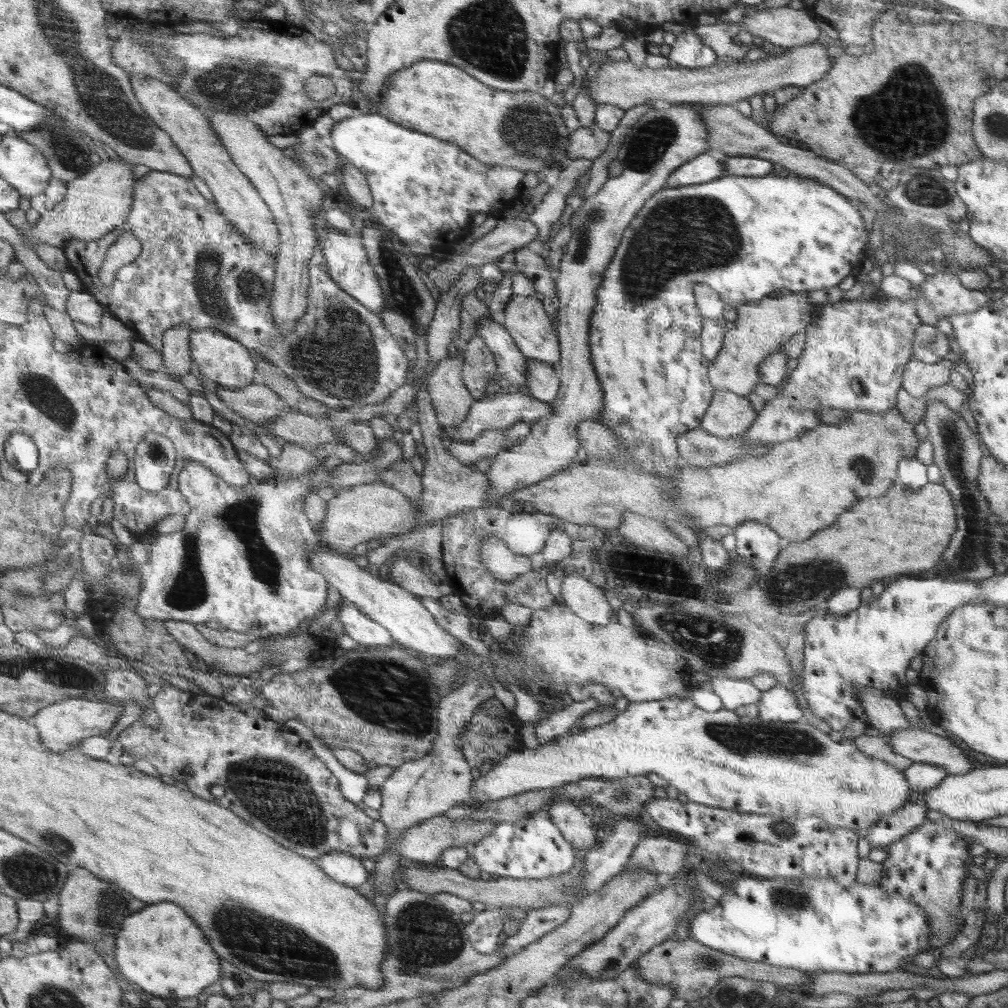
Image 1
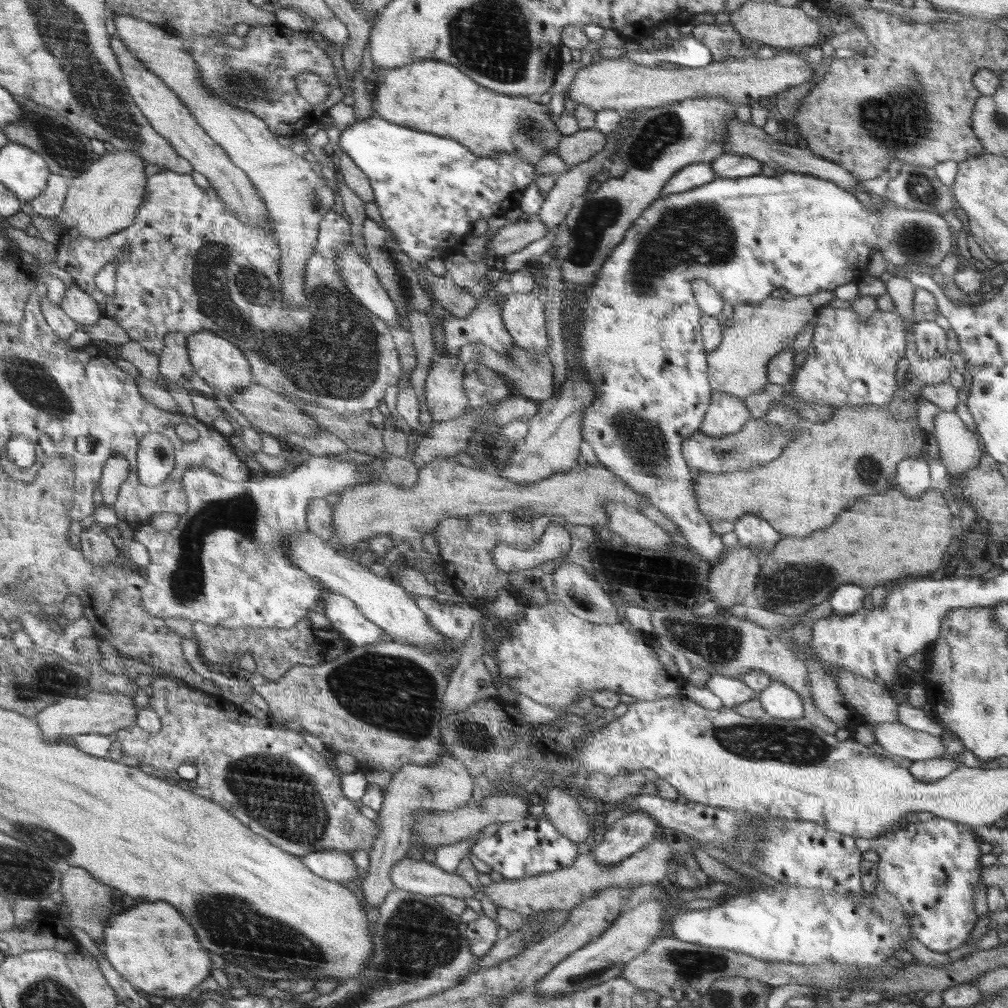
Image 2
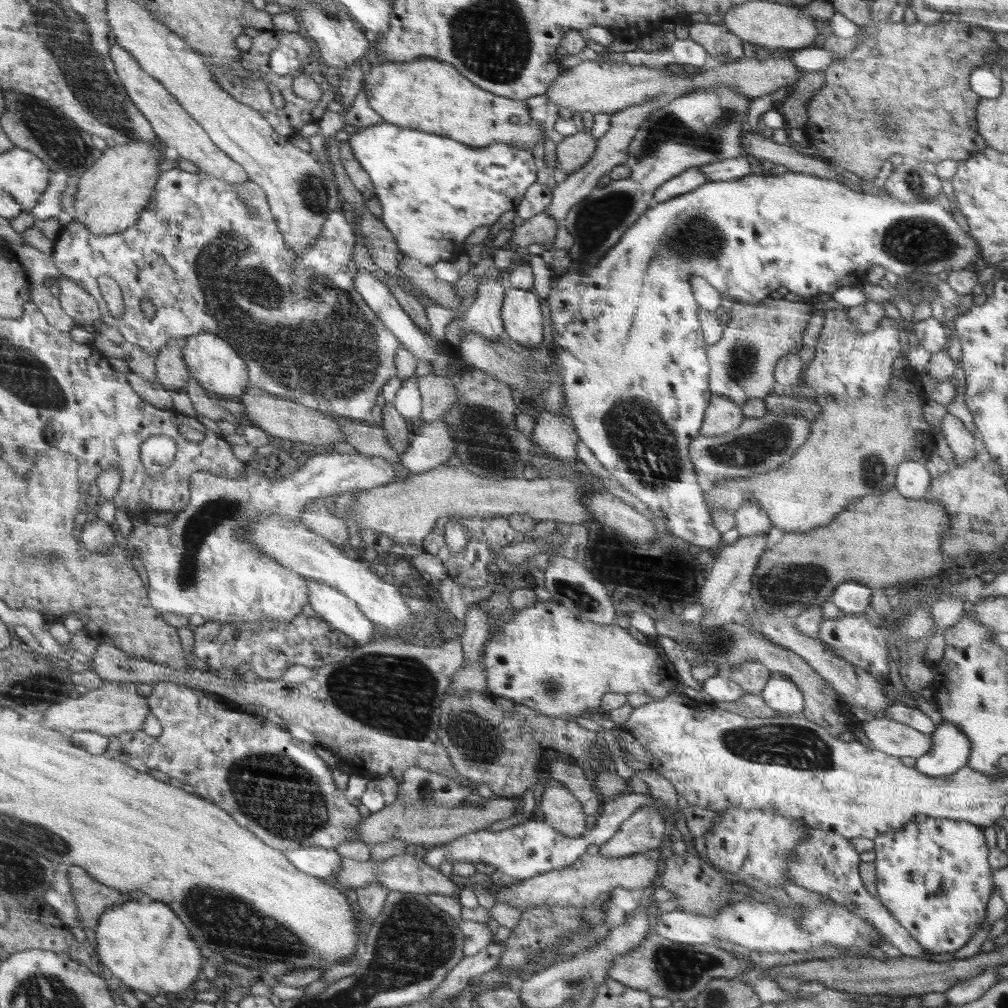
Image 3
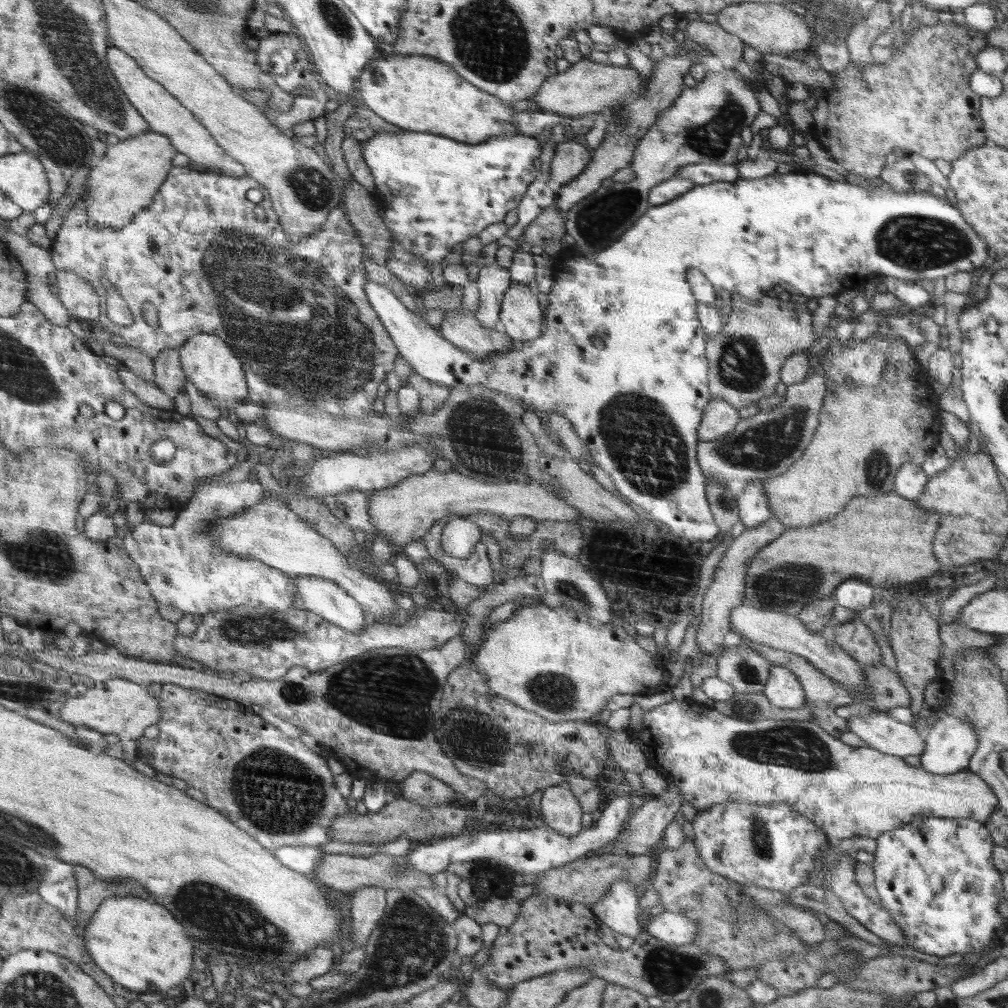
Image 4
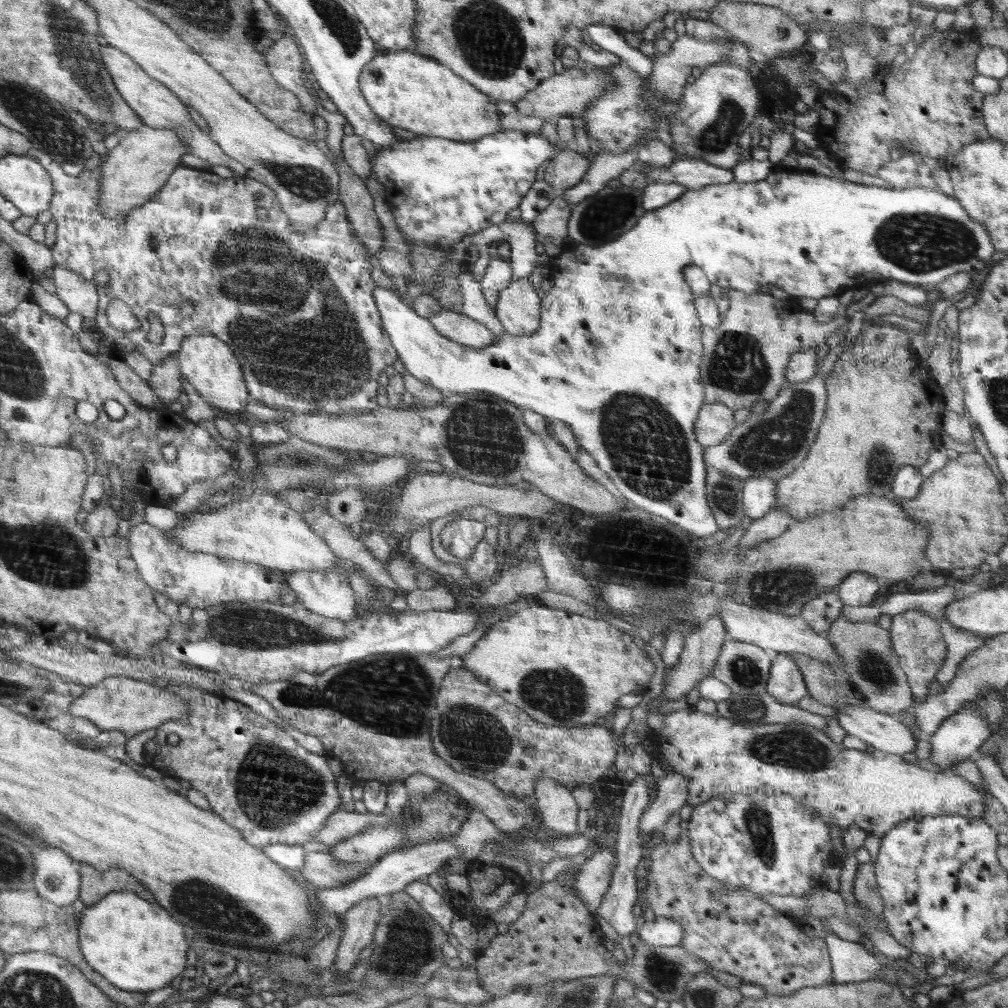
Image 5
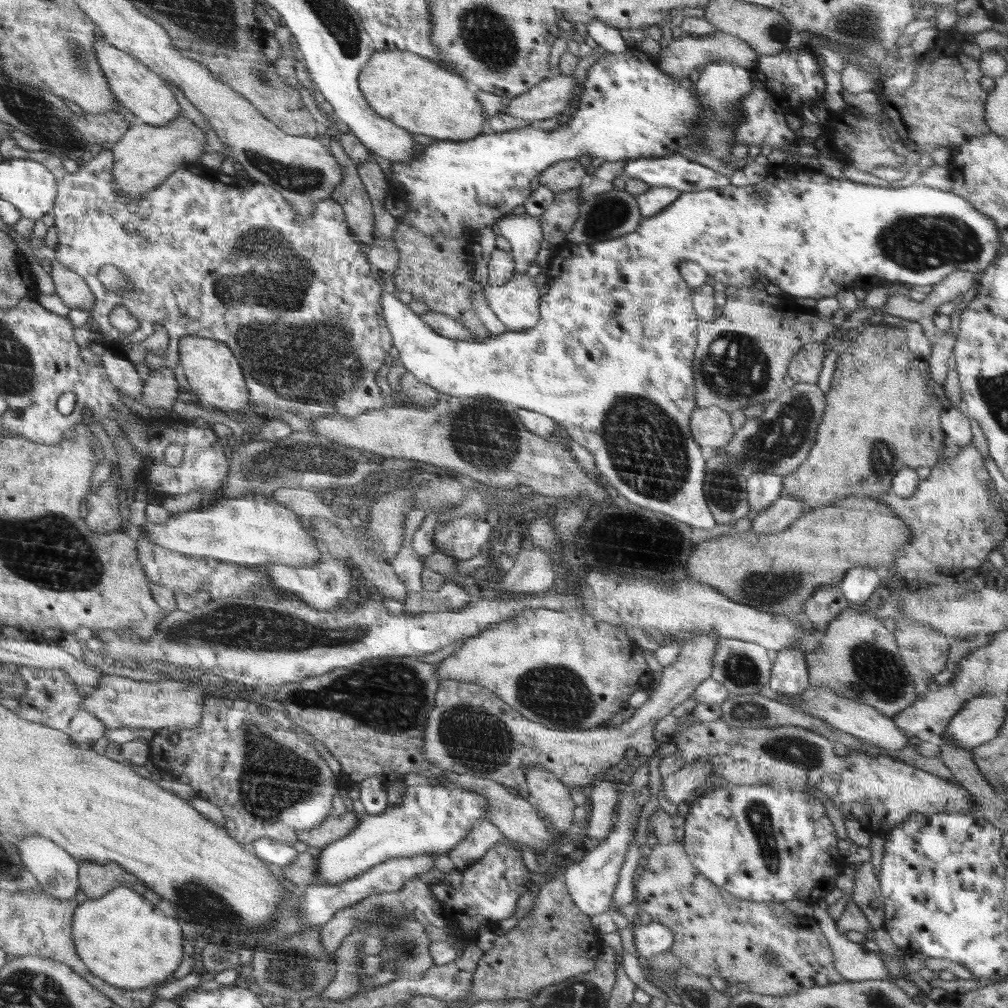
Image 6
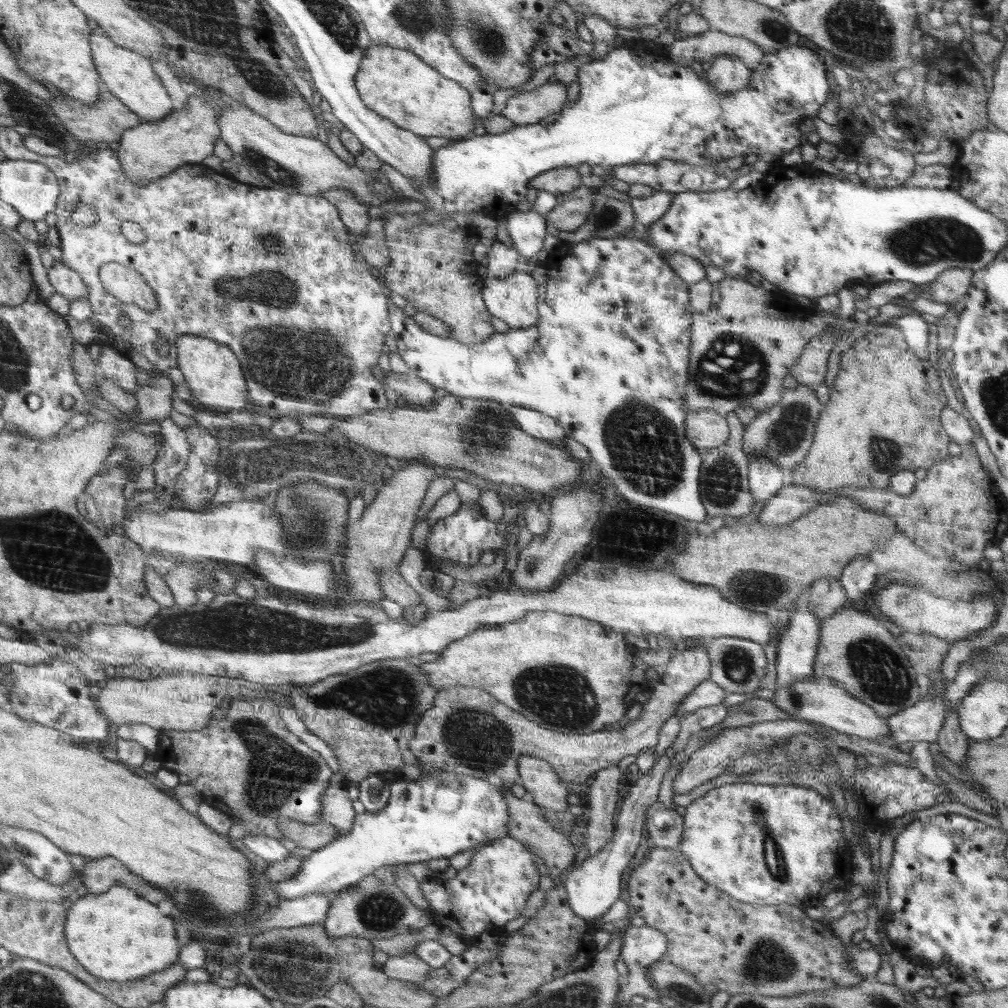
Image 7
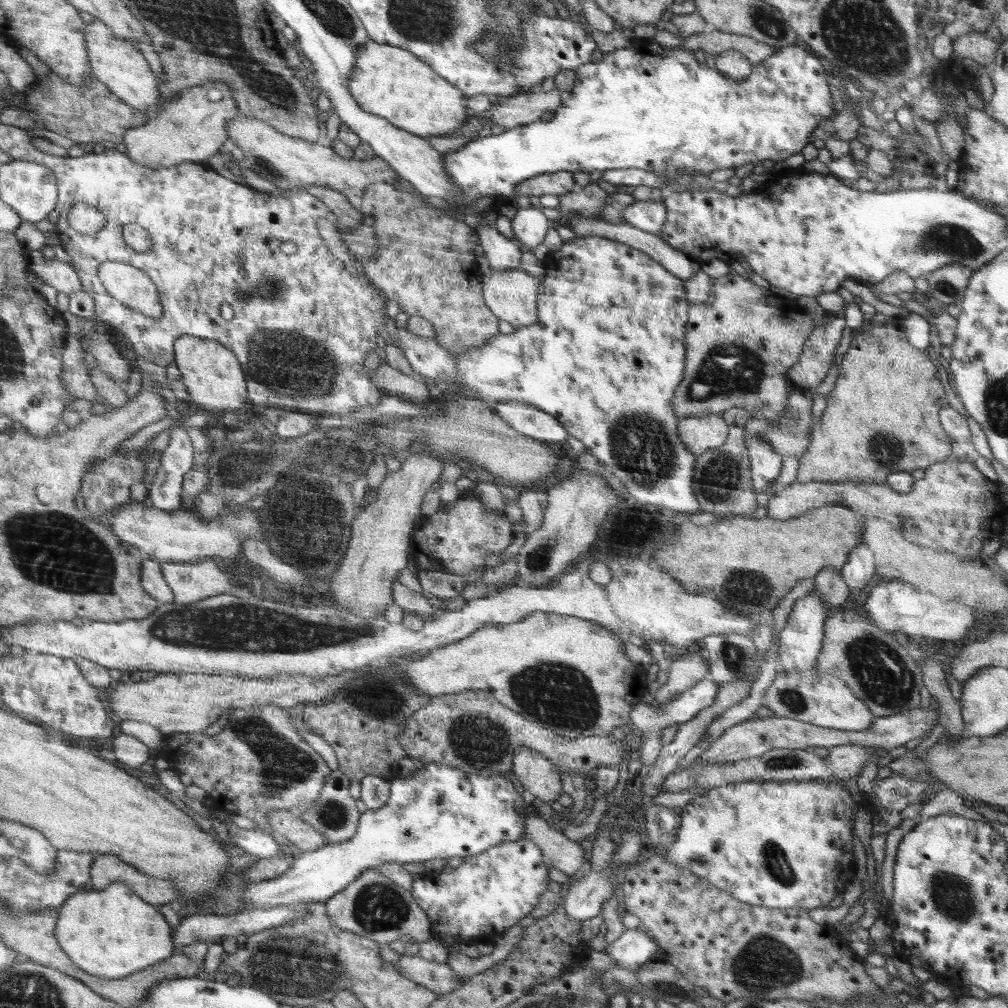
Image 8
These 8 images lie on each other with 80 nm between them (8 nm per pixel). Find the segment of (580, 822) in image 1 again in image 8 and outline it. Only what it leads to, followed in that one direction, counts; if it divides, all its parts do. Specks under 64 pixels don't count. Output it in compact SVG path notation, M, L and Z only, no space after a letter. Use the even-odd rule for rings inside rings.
M520 747L512 756L513 772L530 794L551 803L564 790L559 766L537 750Z

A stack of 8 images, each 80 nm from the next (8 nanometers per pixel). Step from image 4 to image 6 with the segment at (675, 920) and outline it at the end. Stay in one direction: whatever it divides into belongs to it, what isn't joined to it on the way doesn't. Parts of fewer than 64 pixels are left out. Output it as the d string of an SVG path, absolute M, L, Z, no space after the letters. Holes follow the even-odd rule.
M660 922L639 924L634 930L634 946L640 961L650 962L652 957L668 951L674 944L674 932Z

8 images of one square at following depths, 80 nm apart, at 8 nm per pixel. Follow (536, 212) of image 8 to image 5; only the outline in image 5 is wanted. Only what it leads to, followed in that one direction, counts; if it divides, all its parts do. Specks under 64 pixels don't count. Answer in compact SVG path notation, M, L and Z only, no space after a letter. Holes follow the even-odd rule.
M508 218L500 224L489 226L480 231L478 236L472 236L472 245L478 249L480 256L486 244L506 241L511 247L510 264L513 264L515 279L526 279L540 264L539 254L536 253L536 233L532 224L526 224L514 218Z

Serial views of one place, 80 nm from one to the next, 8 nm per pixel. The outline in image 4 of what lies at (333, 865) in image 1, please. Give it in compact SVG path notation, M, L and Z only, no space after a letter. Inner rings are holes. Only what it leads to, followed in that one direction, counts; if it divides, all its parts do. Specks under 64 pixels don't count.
M281 846L272 850L273 855L288 868L305 875L313 875L313 870L321 863L321 858L325 855L319 846Z

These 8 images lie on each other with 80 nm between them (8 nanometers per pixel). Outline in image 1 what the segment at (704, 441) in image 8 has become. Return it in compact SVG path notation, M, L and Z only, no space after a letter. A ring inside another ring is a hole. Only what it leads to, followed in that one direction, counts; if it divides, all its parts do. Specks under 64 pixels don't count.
M716 390L700 427L718 438L728 438L743 434L752 426L757 414L748 397L726 390Z

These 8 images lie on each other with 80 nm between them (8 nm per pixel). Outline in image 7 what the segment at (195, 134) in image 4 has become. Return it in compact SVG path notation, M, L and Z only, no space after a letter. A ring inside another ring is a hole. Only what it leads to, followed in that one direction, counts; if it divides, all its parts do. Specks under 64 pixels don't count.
M97 26L91 42L93 60L103 87L113 93L132 113L138 115L143 122L157 121L173 114L174 106L147 58L122 45L114 44L104 30Z

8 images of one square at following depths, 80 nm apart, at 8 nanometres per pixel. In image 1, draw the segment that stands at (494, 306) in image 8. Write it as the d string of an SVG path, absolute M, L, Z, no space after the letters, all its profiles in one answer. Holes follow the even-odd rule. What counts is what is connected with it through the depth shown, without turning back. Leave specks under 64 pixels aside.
M513 295L507 302L504 312L504 326L514 339L520 352L543 363L557 367L561 360L561 346L558 346L558 338L554 336L550 318L546 316L542 304L538 302L537 296Z

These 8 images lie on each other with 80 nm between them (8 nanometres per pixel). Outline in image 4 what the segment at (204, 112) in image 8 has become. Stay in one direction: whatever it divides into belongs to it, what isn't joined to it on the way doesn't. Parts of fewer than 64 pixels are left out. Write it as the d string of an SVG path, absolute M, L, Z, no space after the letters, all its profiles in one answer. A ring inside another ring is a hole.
M146 131L141 135L121 140L115 145L108 144L106 154L93 165L87 177L83 200L87 204L87 216L101 227L121 229L125 224L132 222L138 211L144 210L153 203L161 185L167 179L173 168L172 158L175 156L174 144L162 133Z

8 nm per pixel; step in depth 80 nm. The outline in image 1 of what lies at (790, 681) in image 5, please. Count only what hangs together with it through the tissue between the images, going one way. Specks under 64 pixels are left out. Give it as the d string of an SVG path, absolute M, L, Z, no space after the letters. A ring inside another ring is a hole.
M780 683L763 691L756 706L759 710L758 718L764 722L796 722L803 719L796 696Z

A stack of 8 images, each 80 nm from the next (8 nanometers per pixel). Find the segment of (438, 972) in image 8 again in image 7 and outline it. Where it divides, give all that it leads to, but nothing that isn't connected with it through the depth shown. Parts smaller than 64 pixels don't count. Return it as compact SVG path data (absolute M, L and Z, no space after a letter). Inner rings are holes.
M412 954L388 958L386 963L382 963L382 970L386 976L395 978L394 980L414 981L414 983L422 983L431 973L430 965Z

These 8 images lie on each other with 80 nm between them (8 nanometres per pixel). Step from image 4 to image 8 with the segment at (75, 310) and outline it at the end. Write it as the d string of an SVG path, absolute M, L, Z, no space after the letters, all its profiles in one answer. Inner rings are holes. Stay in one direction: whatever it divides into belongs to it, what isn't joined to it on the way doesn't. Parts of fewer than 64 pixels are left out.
M27 249L25 257L30 261L31 272L52 288L67 295L83 290L80 274L70 263L44 259L41 250Z

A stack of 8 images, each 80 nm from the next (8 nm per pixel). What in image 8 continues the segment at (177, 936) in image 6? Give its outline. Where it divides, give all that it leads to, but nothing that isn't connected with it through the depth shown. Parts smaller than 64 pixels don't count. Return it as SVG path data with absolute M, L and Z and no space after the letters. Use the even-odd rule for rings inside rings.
M122 882L106 885L100 890L82 888L69 895L68 900L59 907L59 911L56 927L58 945L61 945L74 964L78 964L78 968L94 977L119 979L158 962L164 962L174 954L176 947L172 944L172 930L166 919L156 910L156 905L150 906L148 901L142 900L129 885Z

